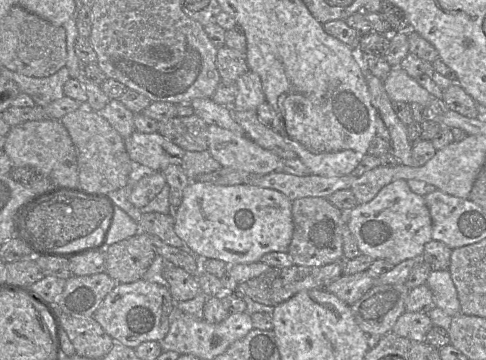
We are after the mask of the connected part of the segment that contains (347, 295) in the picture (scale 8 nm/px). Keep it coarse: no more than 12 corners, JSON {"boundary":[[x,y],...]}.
{"boundary":[[368,271],[342,275],[325,290],[351,306],[375,285]]}

